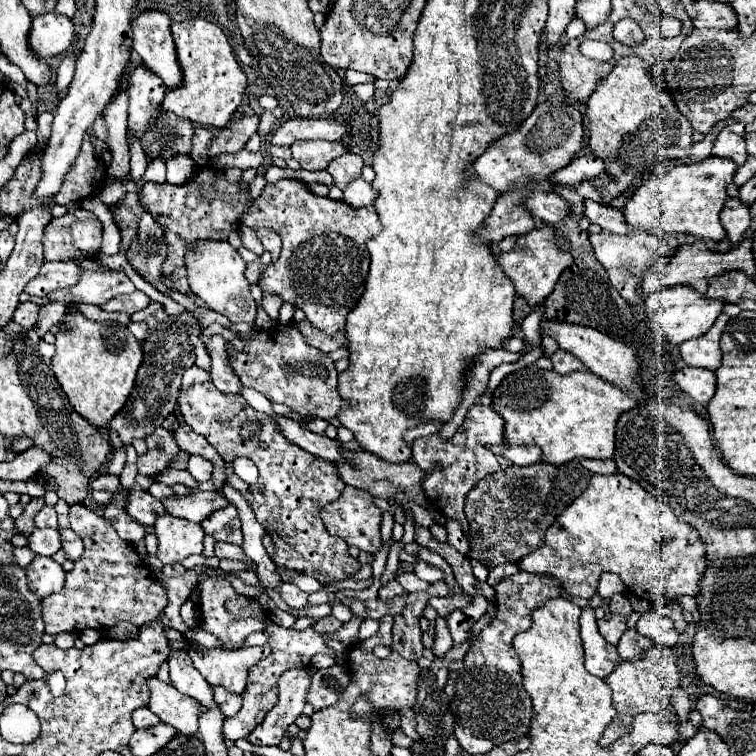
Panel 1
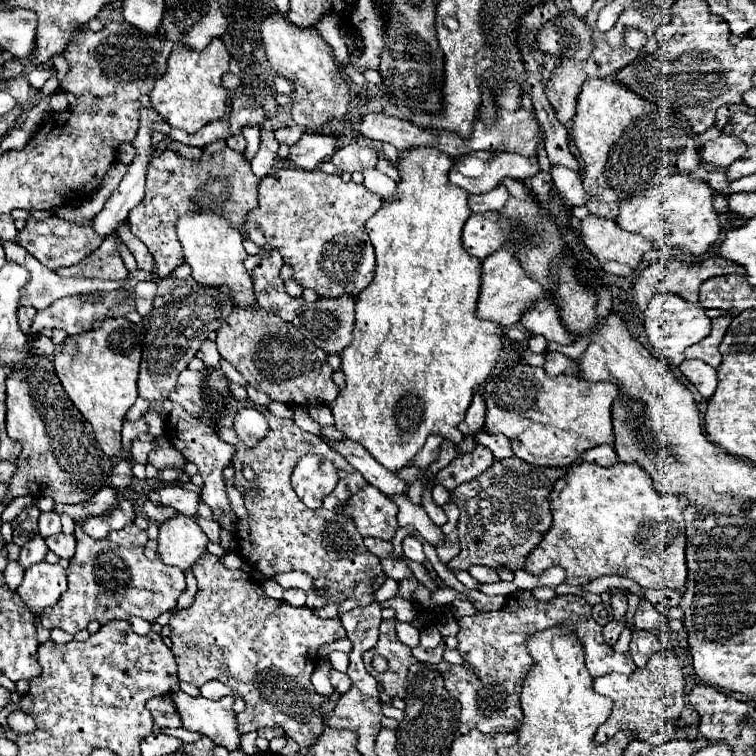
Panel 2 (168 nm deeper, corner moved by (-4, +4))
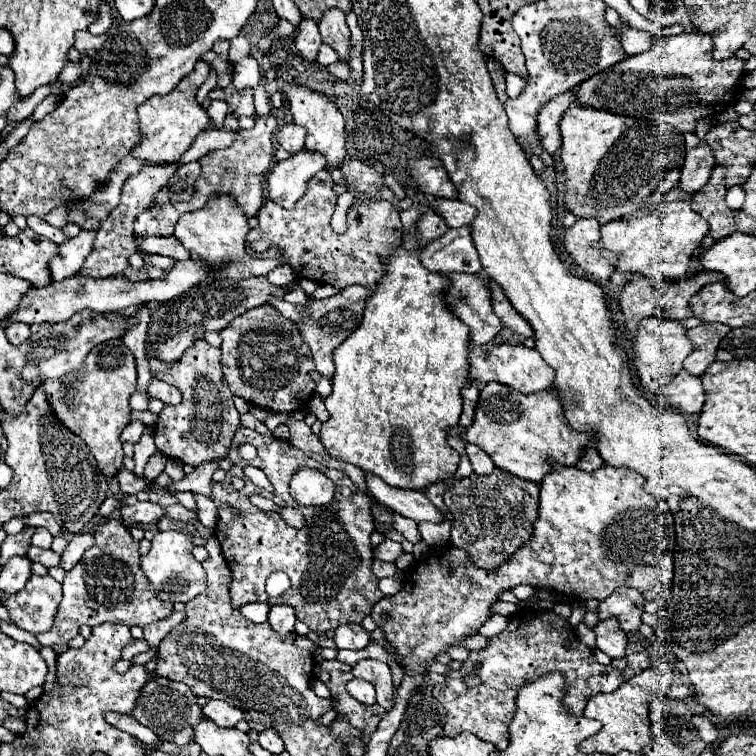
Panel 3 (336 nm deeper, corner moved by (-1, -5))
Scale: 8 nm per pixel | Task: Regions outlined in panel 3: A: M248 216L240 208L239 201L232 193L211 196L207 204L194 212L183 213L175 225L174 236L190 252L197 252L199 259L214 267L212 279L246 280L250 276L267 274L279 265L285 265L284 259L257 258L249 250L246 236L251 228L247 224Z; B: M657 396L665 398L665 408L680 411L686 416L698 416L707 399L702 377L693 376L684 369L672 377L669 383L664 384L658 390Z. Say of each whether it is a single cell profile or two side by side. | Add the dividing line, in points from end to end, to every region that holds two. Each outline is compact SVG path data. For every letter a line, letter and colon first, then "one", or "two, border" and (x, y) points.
A: one
B: one

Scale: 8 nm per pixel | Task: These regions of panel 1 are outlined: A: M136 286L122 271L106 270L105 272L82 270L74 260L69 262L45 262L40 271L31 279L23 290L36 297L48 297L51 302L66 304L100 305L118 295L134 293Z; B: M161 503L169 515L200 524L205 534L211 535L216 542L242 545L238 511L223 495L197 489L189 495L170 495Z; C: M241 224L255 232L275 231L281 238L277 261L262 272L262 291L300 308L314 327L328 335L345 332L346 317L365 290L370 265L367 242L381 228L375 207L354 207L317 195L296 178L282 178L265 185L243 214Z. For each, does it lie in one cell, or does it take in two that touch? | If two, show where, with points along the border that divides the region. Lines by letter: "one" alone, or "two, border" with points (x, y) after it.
A: two, border (83, 270), (80, 273), (80, 278), (71, 286), (56, 288), (45, 295)
B: two, border (229, 503), (211, 511), (200, 523)
C: one

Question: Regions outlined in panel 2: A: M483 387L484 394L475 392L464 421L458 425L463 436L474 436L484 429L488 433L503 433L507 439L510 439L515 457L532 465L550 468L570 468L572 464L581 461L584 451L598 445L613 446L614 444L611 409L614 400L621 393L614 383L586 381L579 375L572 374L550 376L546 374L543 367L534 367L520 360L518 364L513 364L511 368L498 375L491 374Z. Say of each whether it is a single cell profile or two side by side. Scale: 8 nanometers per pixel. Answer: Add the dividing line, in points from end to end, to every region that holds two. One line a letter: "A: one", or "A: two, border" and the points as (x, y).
A: two, border (483, 395), (482, 398), (486, 408), (484, 428)

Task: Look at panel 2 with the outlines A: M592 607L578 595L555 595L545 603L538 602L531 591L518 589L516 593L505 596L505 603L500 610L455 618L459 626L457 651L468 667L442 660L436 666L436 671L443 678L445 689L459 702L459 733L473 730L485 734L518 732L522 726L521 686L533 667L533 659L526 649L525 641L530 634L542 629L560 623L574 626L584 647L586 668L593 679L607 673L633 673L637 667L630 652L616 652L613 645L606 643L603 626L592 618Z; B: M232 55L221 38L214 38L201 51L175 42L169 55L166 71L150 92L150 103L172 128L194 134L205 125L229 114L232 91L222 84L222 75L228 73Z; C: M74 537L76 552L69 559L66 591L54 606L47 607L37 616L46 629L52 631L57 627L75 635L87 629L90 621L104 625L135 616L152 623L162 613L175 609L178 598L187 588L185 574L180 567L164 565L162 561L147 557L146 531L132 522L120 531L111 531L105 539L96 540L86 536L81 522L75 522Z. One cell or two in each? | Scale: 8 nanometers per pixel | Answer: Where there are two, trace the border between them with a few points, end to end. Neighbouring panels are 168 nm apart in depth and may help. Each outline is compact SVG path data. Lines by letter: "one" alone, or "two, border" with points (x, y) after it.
A: one
B: one
C: one

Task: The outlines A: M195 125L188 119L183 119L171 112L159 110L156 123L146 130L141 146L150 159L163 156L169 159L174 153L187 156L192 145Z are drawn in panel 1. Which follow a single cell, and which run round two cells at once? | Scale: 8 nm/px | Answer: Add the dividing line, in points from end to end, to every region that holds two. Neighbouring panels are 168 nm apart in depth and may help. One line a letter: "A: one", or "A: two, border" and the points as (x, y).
A: one

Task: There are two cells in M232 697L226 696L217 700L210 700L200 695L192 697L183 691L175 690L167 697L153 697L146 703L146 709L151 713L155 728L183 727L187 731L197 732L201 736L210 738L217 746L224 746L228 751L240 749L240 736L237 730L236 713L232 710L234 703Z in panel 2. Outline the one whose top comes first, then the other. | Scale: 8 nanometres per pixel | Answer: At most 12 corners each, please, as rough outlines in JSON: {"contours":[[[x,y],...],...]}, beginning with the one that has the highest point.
{"contours":[[[168,696],[183,729],[241,748],[232,697]],[[169,696],[153,697],[146,709],[157,730],[181,727]]]}

